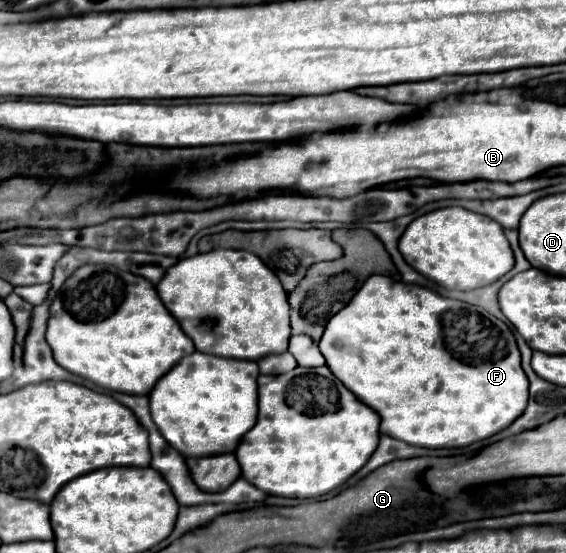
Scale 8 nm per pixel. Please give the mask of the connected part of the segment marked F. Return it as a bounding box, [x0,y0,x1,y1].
[320,276,528,448]

